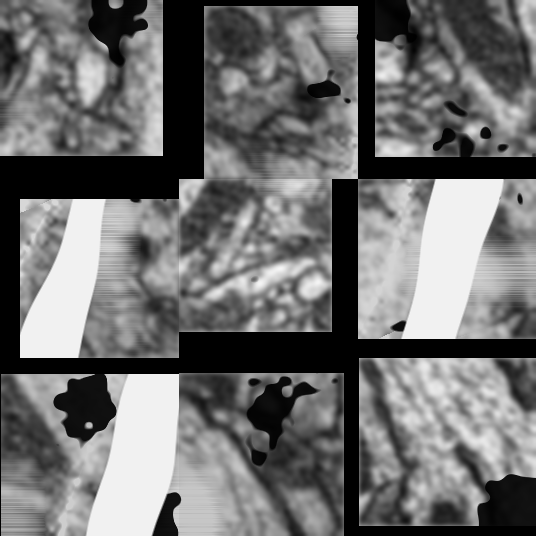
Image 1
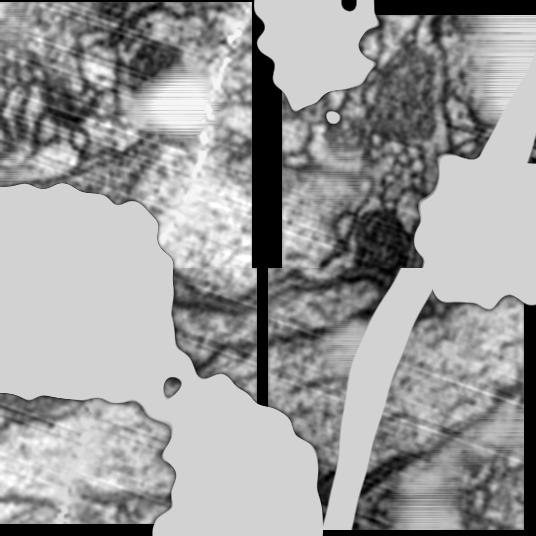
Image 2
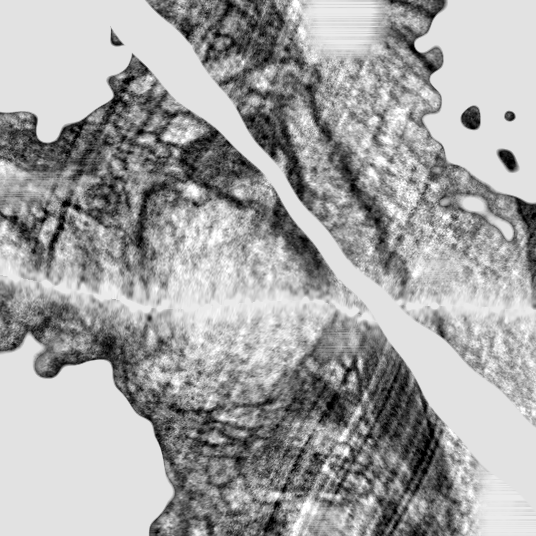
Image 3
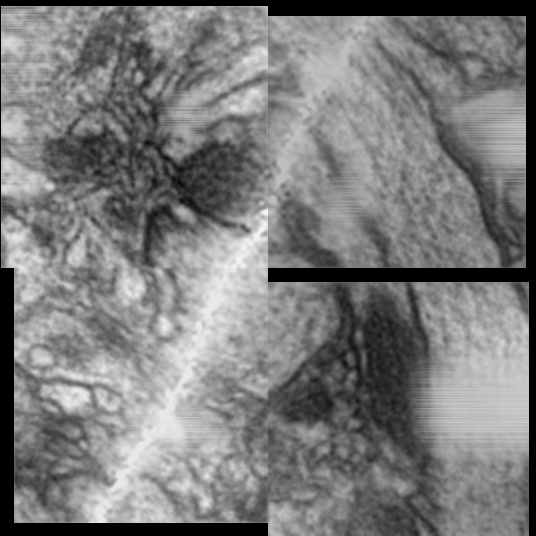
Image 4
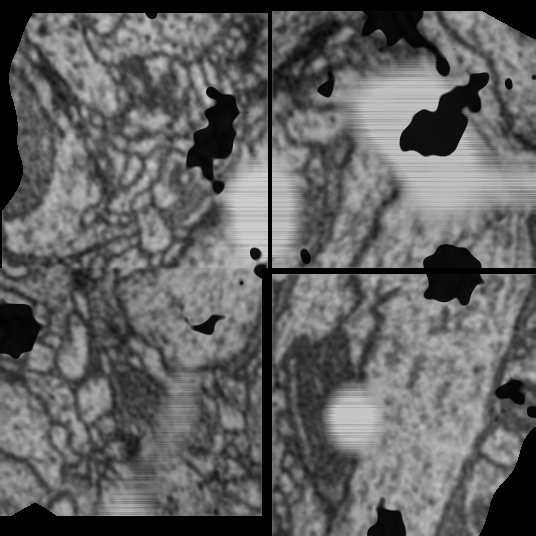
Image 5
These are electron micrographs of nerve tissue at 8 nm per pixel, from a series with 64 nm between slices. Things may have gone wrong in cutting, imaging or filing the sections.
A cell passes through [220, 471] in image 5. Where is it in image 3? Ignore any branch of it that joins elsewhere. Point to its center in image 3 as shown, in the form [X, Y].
[359, 482]

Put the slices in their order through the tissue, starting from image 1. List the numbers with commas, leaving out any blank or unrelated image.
1, 2, 3, 4, 5

